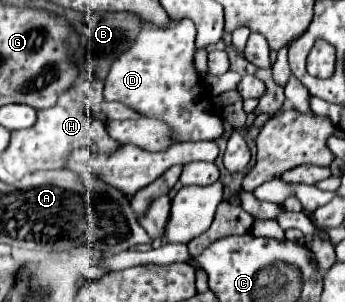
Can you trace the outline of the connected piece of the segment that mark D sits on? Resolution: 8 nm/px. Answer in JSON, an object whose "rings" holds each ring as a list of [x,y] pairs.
{"rings":[[[187,18],[179,20],[177,26],[169,28],[157,28],[145,20],[141,20],[141,32],[137,34],[131,48],[127,48],[109,68],[103,84],[103,96],[105,100],[115,100],[131,110],[139,112],[145,118],[157,118],[165,122],[171,128],[171,140],[173,142],[215,142],[223,136],[223,116],[215,114],[215,106],[211,102],[211,94],[205,90],[203,80],[197,78],[195,66],[193,66],[193,54],[195,54],[195,24]]]}

